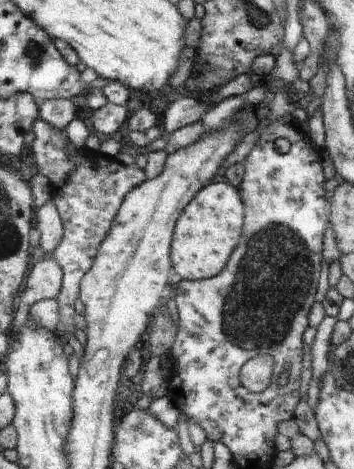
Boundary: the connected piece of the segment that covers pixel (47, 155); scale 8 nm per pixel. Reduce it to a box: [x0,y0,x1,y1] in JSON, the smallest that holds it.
[32,119,148,340]

